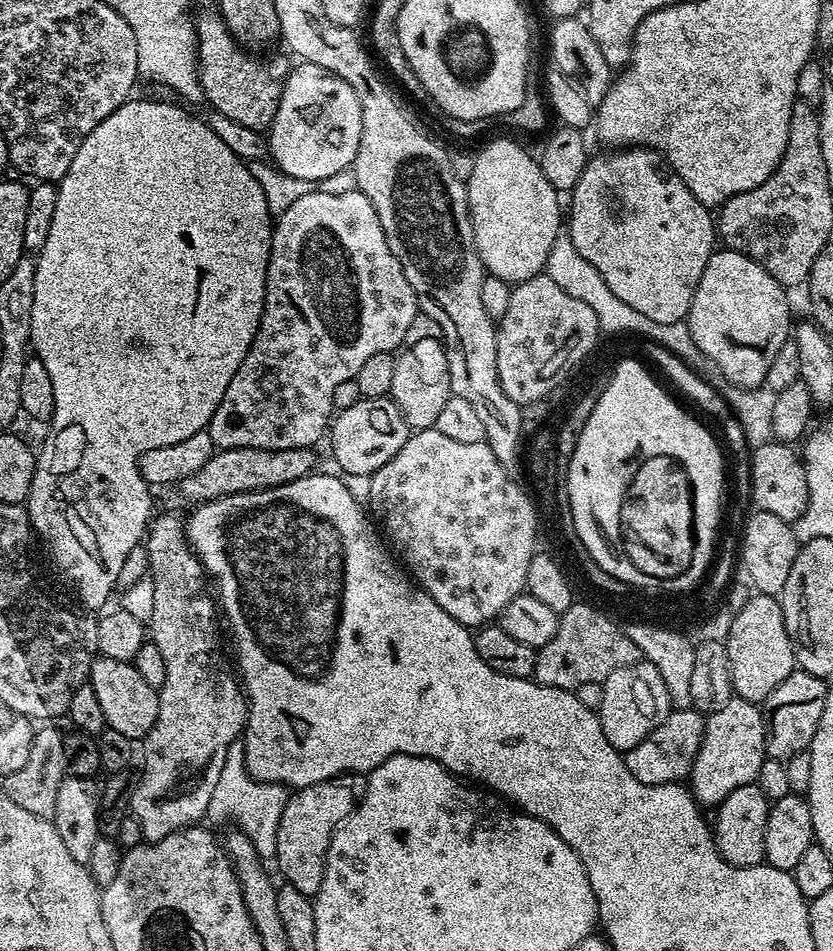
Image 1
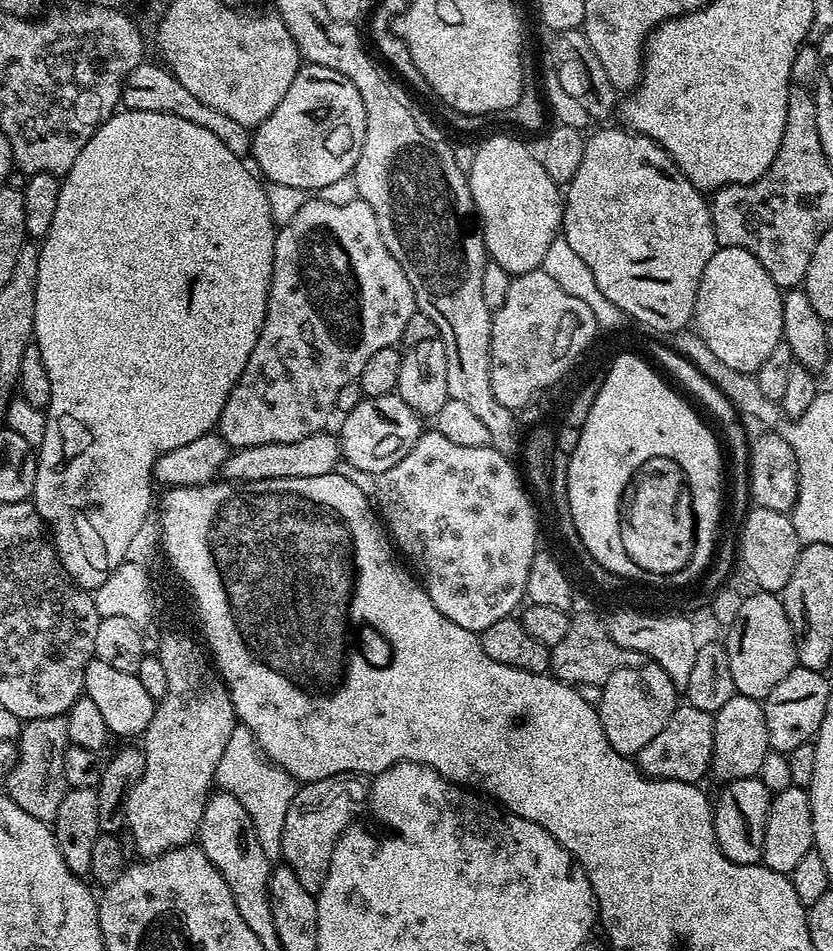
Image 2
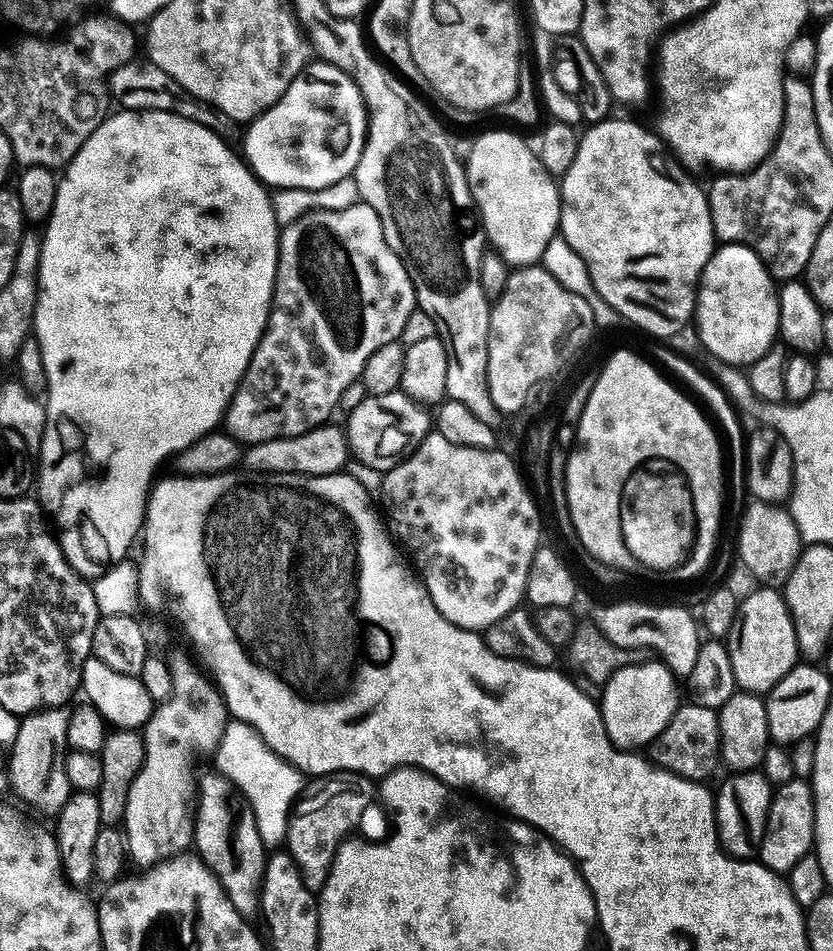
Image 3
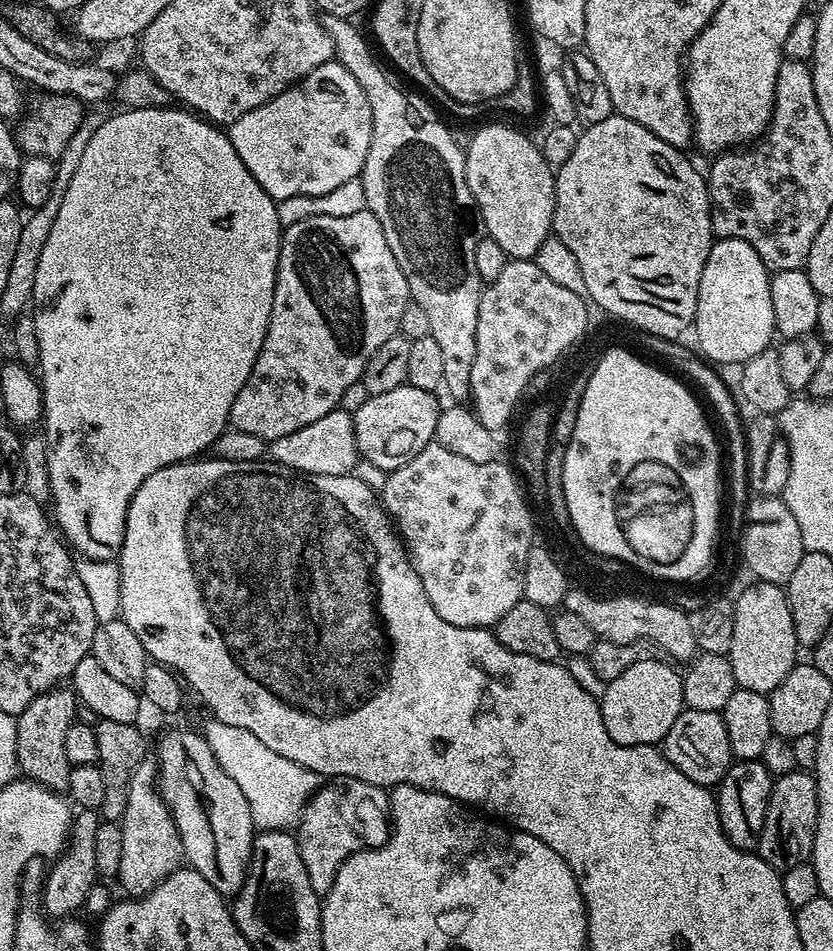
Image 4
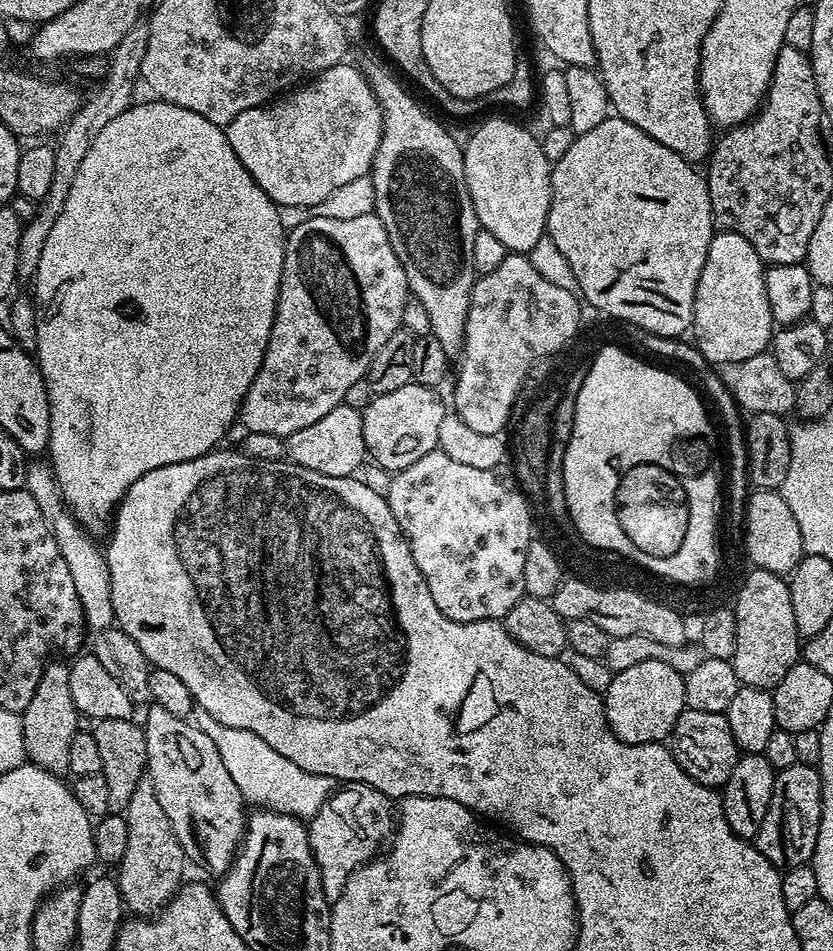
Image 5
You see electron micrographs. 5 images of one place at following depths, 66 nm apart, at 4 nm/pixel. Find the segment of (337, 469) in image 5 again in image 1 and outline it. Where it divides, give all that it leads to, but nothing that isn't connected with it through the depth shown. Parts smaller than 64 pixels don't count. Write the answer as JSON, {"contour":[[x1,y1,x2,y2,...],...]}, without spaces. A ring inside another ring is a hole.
{"contour":[[225,448,213,452,210,462,202,466,202,470,190,474,190,478,180,481,178,491,191,502,203,502,217,500,230,494,242,494,243,492,257,492,274,486,286,486,286,482,294,482,303,476,313,475,317,453,310,448,295,448,294,450,258,450,257,448]]}

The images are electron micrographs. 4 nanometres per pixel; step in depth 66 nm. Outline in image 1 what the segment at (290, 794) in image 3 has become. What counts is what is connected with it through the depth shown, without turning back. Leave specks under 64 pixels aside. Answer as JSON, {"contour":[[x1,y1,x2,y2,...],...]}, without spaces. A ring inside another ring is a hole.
{"contour":[[237,742,228,748,222,774,218,774,218,786,214,786,214,798,210,798,208,816,211,819,224,820,229,816,235,827,254,842,261,860,272,862,276,859,278,846,278,821,282,819,282,810,286,810,290,792,282,784,262,784,248,772,244,761,244,745]]}

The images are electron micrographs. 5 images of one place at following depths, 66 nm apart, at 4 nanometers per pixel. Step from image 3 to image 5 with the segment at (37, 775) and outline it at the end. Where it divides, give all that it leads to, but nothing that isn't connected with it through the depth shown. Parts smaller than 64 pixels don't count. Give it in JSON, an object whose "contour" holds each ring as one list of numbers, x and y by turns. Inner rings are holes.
{"contour":[[49,661,26,710,20,714,23,722,23,748,25,757,48,772,62,776,68,772,70,741,80,724,80,715,70,695,69,665]]}

